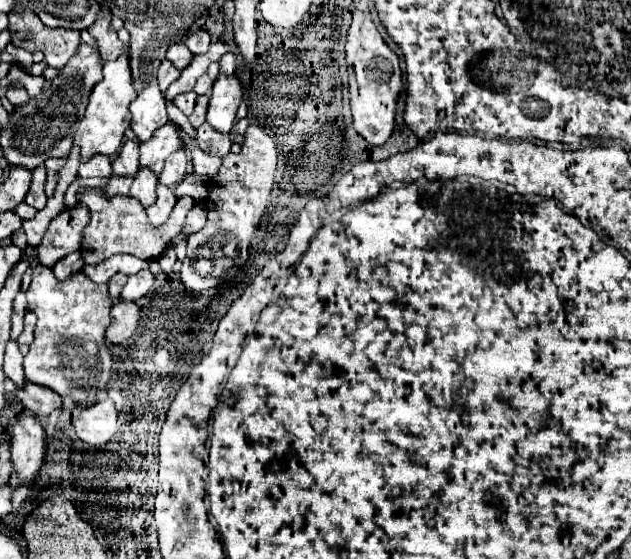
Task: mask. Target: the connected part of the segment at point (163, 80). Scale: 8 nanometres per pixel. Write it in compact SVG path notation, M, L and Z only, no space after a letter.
M164 59L162 65L158 67L158 87L160 87L160 91L166 93L166 89L170 87L170 83L174 79L178 79L178 75L180 75L180 71L168 59Z

